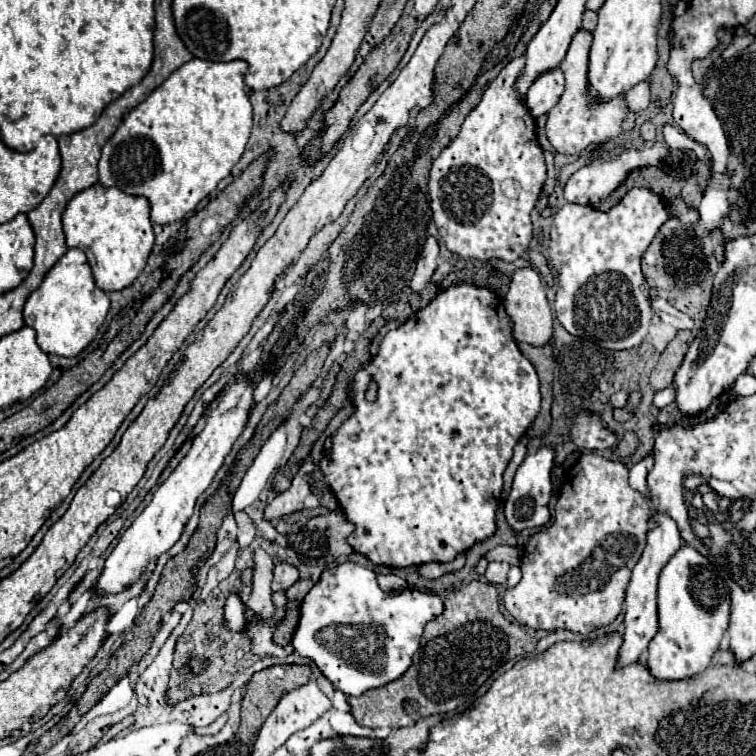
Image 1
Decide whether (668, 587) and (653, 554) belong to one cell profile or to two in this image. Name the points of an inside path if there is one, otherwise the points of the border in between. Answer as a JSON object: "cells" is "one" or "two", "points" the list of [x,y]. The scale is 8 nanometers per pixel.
{"cells":"two","points":[[647,664],[650,641],[654,639],[659,629],[657,610],[659,574],[664,565],[672,558],[672,555],[685,544]]}

